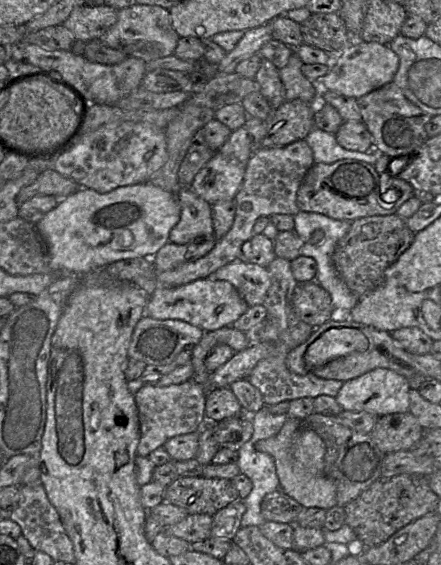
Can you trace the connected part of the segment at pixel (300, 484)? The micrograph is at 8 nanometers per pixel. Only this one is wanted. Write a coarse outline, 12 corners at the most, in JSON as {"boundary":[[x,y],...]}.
{"boundary":[[288,418],[255,448],[280,489],[304,508],[337,506],[325,444]]}

